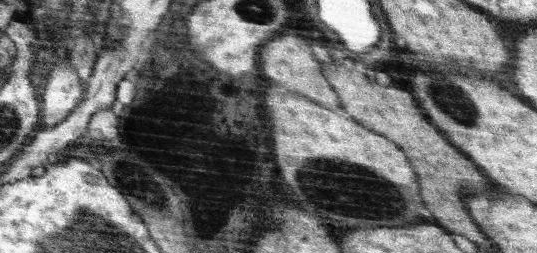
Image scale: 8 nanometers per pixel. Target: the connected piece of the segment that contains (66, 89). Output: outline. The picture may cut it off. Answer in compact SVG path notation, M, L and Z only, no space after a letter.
M67 57L57 58L54 64L49 65L51 69L41 98L44 102L42 123L45 127L60 124L85 96L84 83Z

